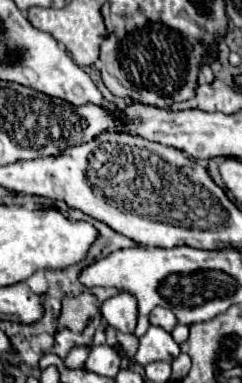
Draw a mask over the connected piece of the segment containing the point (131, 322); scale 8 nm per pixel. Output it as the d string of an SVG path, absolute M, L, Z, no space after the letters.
M122 291L106 299L100 307L100 313L108 321L108 325L118 329L120 333L134 333L138 309L136 309L136 299L130 293Z

